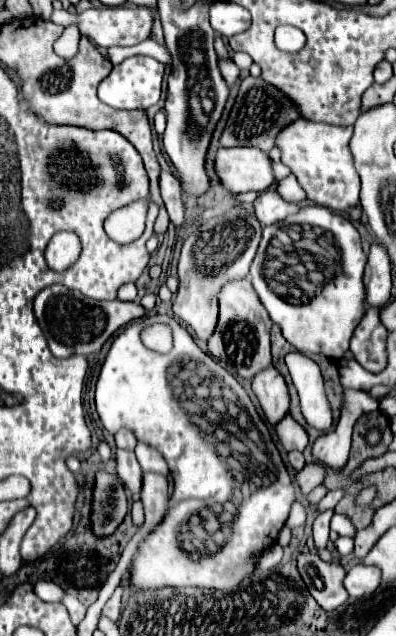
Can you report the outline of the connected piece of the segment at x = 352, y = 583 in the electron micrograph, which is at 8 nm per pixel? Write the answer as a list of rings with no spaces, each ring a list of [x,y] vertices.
[[[357,564],[347,572],[343,586],[349,592],[349,596],[353,596],[353,598],[367,596],[367,594],[375,592],[379,586],[379,570],[375,566]]]

